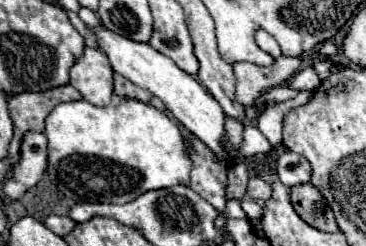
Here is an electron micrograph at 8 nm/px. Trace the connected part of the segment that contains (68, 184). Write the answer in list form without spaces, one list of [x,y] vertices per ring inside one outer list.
[[[111,96],[111,102],[107,106],[93,106],[85,100],[75,100],[75,102],[63,102],[59,106],[55,106],[51,110],[51,114],[47,116],[47,122],[45,122],[45,130],[43,130],[45,138],[47,138],[47,176],[49,180],[59,188],[59,192],[73,200],[73,202],[103,202],[103,204],[127,204],[131,200],[135,200],[137,196],[149,192],[149,190],[159,190],[159,188],[171,188],[175,184],[189,184],[189,172],[191,172],[191,158],[185,150],[187,148],[187,142],[185,142],[185,136],[181,132],[181,128],[161,110],[153,108],[151,104],[145,104],[145,102],[139,102],[139,100],[131,100],[131,98],[125,98],[125,96]]]

